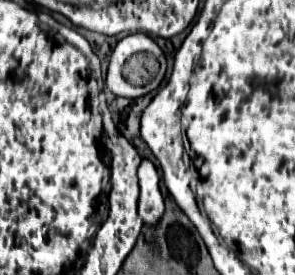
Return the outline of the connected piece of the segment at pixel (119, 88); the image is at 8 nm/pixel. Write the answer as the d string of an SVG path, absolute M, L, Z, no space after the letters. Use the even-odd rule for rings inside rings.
M133 33L133 35L127 35L125 39L121 39L117 43L117 47L113 49L105 83L113 95L137 99L137 97L143 97L151 91L155 91L161 85L165 71L167 71L167 61L165 61L163 51L159 49L159 45L145 33Z

